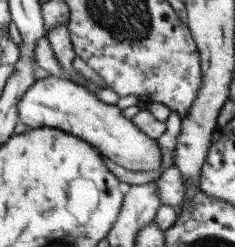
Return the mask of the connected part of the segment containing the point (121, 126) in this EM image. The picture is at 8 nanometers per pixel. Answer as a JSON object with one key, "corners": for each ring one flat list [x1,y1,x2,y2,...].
{"corners":[[52,75,39,78,25,91,17,108,20,121,29,128,61,129,91,143,102,155,111,158,121,167,131,171,151,171,161,166,163,154,157,140,140,131,123,115,119,107,97,99,93,92,81,84]]}

